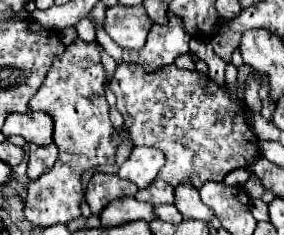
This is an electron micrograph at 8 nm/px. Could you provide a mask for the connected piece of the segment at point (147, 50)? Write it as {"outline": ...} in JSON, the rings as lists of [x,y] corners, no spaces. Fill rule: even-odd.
{"outline":[[[170,16],[170,22],[166,26],[152,26],[148,42],[140,50],[138,64],[146,72],[156,72],[158,68],[172,64],[178,56],[188,54],[188,40],[190,36],[184,34],[182,20],[178,20],[178,16]]]}

